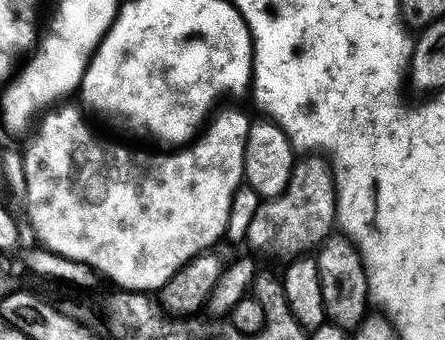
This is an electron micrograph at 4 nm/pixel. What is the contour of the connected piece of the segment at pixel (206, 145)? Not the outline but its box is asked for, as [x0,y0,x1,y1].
[23,107,253,295]

